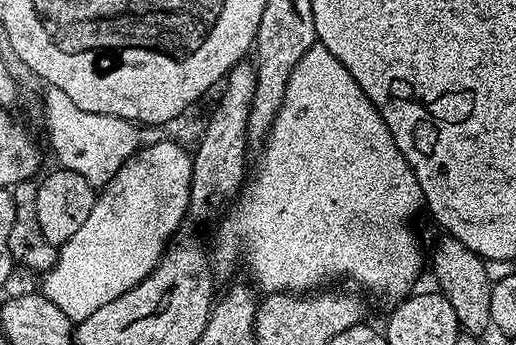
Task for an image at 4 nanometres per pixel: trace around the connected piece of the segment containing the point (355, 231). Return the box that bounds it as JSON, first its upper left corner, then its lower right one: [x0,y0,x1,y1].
[213,42,425,306]

